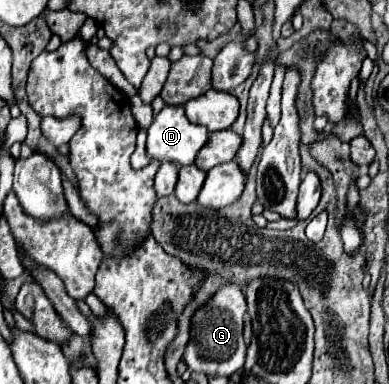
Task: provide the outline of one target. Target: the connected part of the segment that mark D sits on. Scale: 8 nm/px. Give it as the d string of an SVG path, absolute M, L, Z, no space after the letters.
M164 106L148 128L146 152L160 162L194 164L198 150L208 142L208 130L188 122L184 106Z

